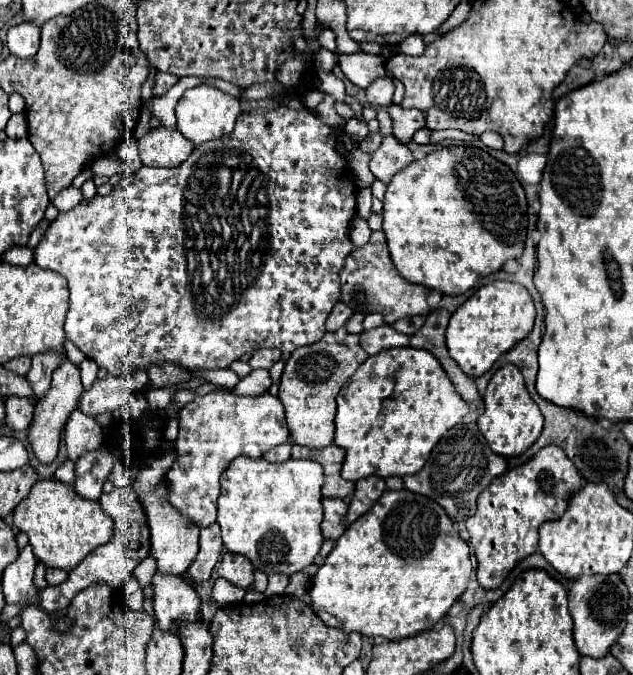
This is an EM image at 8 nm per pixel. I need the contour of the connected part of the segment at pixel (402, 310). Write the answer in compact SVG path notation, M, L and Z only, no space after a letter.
M375 231L371 233L371 239L367 245L355 249L347 261L345 267L339 273L341 277L341 301L351 305L353 311L357 313L381 313L387 323L395 323L401 317L411 317L411 315L429 315L433 309L427 305L427 293L429 289L425 285L415 285L403 279L389 255L387 243L385 243L385 233Z

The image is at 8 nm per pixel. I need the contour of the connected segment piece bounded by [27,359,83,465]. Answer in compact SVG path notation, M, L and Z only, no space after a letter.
M69 359L63 361L63 365L59 367L59 371L55 369L53 373L53 383L49 387L49 391L41 397L41 401L37 401L37 407L35 407L35 419L29 427L29 445L31 445L31 451L35 455L35 459L43 465L49 465L55 461L57 457L57 451L59 451L59 441L61 441L61 431L71 415L71 411L77 409L77 403L83 395L83 385L81 385L81 377L79 377L79 367L73 365Z

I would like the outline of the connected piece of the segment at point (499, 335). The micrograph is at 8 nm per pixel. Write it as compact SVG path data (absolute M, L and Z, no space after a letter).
M493 281L477 289L453 315L447 327L447 349L467 377L481 377L493 363L533 329L535 305L519 283Z

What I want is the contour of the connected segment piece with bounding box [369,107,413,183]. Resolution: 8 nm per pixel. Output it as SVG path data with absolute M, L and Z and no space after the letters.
M377 109L377 119L381 123L381 133L383 133L383 145L373 153L371 157L371 173L383 181L389 183L391 177L401 171L403 167L407 167L413 161L413 153L411 149L397 141L393 131L391 131L391 117L387 113L387 109Z

